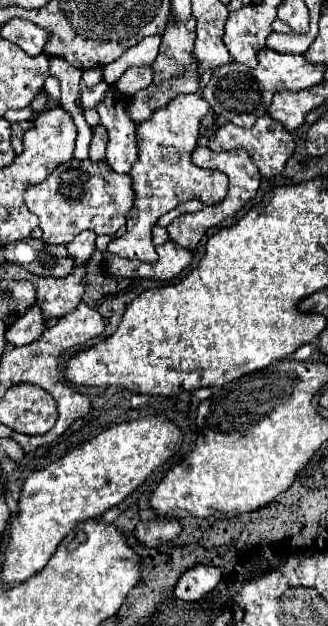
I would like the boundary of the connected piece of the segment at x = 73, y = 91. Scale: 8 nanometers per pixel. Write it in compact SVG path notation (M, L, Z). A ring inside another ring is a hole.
M49 56L49 76L55 76L61 84L61 108L65 108L67 112L77 110L81 72L65 58Z

